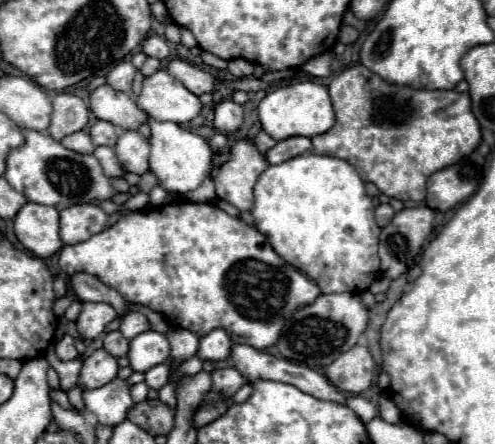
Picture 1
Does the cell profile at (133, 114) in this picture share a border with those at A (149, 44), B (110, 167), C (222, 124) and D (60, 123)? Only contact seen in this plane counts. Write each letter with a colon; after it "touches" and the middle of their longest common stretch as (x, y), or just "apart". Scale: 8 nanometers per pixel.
A: apart
B: apart
C: apart
D: touches (89, 107)

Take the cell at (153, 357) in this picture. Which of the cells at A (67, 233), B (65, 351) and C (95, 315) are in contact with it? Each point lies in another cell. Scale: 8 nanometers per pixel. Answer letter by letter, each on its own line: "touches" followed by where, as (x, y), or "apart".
A: apart
B: apart
C: apart

